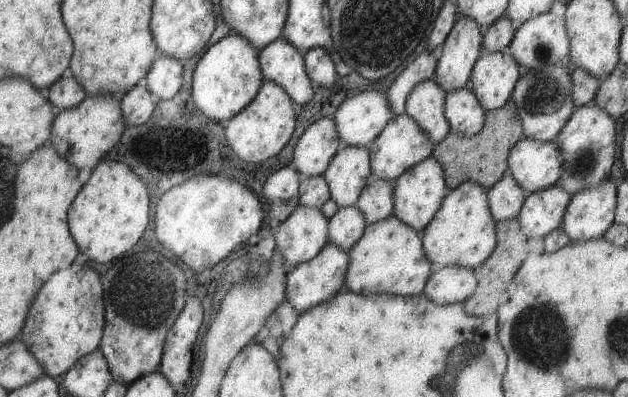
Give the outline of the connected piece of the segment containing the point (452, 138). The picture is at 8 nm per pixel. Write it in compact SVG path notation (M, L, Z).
M508 98L502 107L485 112L485 120L478 133L467 136L450 129L433 146L431 155L443 167L448 188L454 189L463 181L470 180L481 185L484 189L488 189L507 173L508 152L521 137L523 137L523 127L513 100Z

